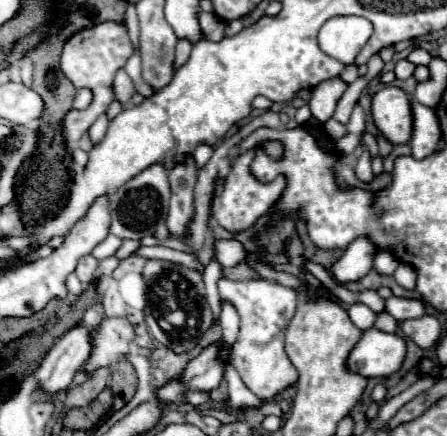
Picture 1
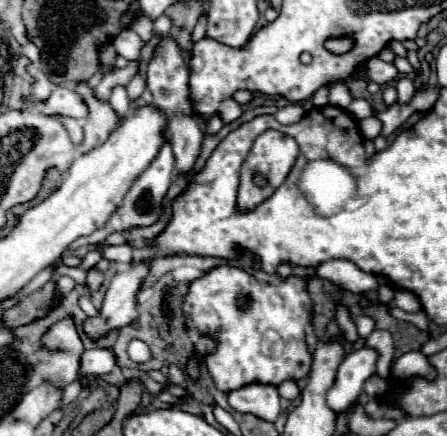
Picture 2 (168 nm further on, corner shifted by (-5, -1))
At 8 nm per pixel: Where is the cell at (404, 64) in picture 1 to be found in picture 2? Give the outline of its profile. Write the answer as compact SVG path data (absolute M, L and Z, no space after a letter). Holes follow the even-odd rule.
M373 57L365 63L365 71L357 71L355 75L363 77L367 81L375 81L379 85L385 85L397 77L397 69L391 63L385 63L379 57Z

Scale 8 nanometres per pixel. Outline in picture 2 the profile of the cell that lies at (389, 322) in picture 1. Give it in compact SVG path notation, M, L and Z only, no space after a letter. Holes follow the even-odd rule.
M373 329L373 333L365 339L365 347L375 349L379 359L377 359L377 375L379 377L389 377L389 367L393 361L393 339L389 331Z

